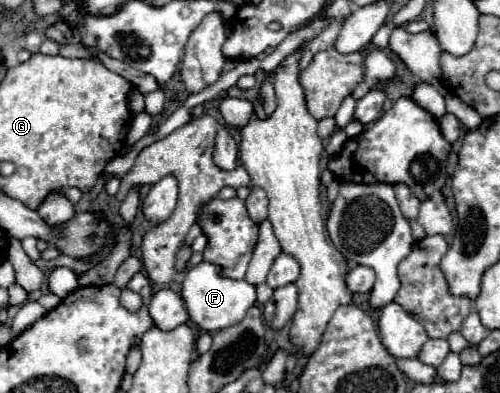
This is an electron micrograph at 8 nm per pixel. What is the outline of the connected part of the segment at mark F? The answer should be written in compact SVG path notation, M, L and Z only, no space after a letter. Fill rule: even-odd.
M200 262L184 276L182 298L192 322L206 332L218 332L246 316L246 310L256 302L256 288L246 280L230 280L220 276L220 268L216 264Z

